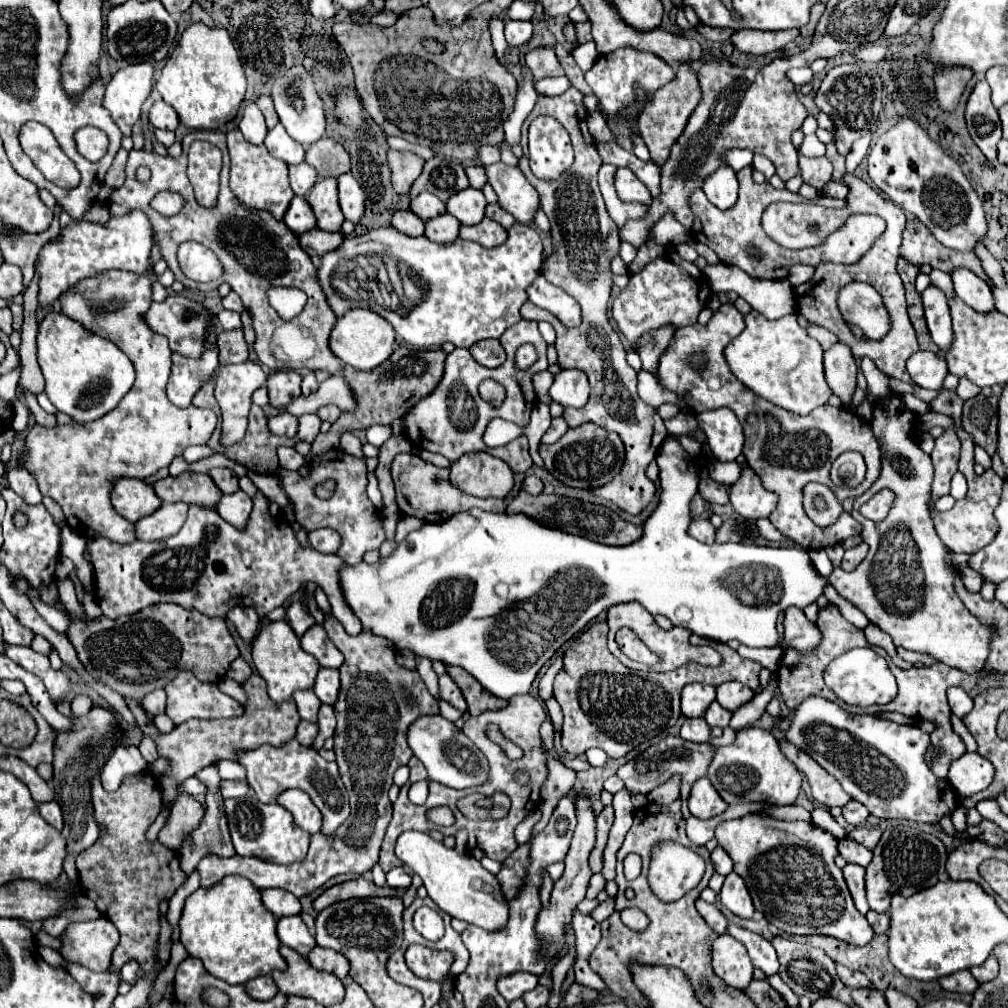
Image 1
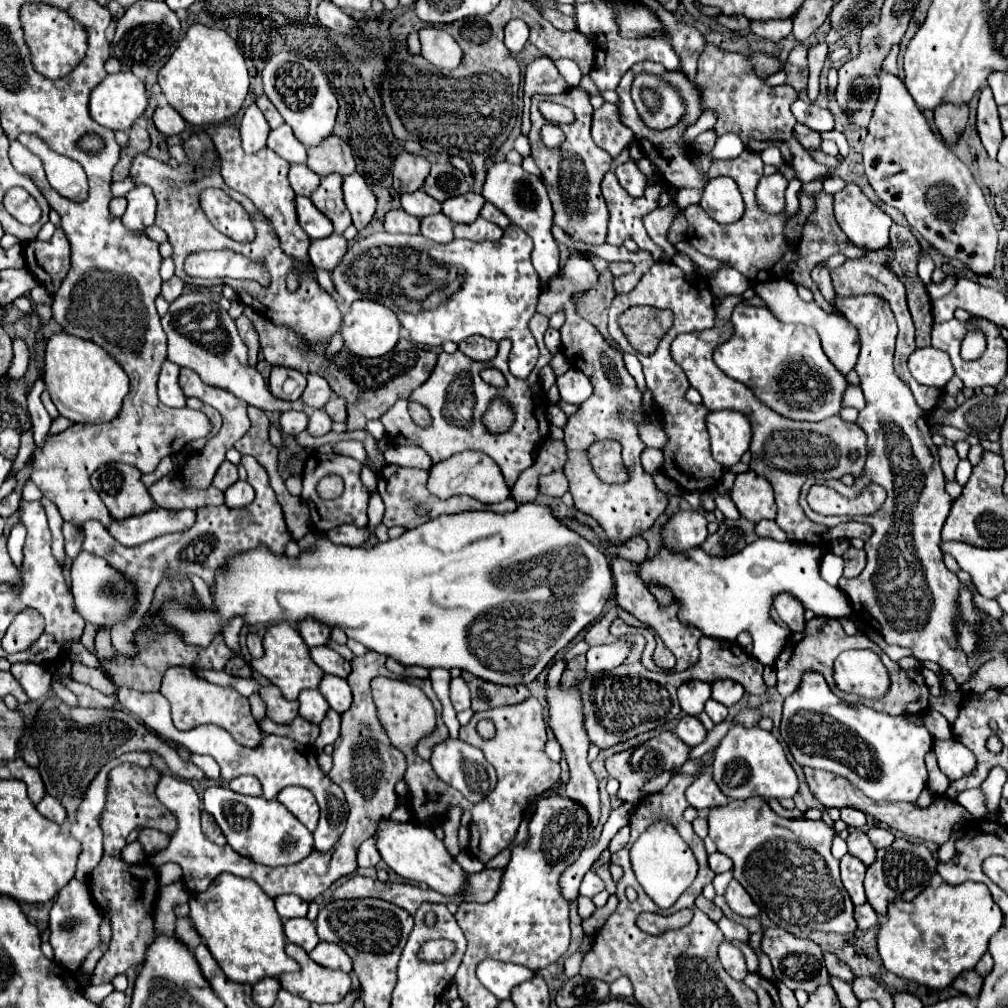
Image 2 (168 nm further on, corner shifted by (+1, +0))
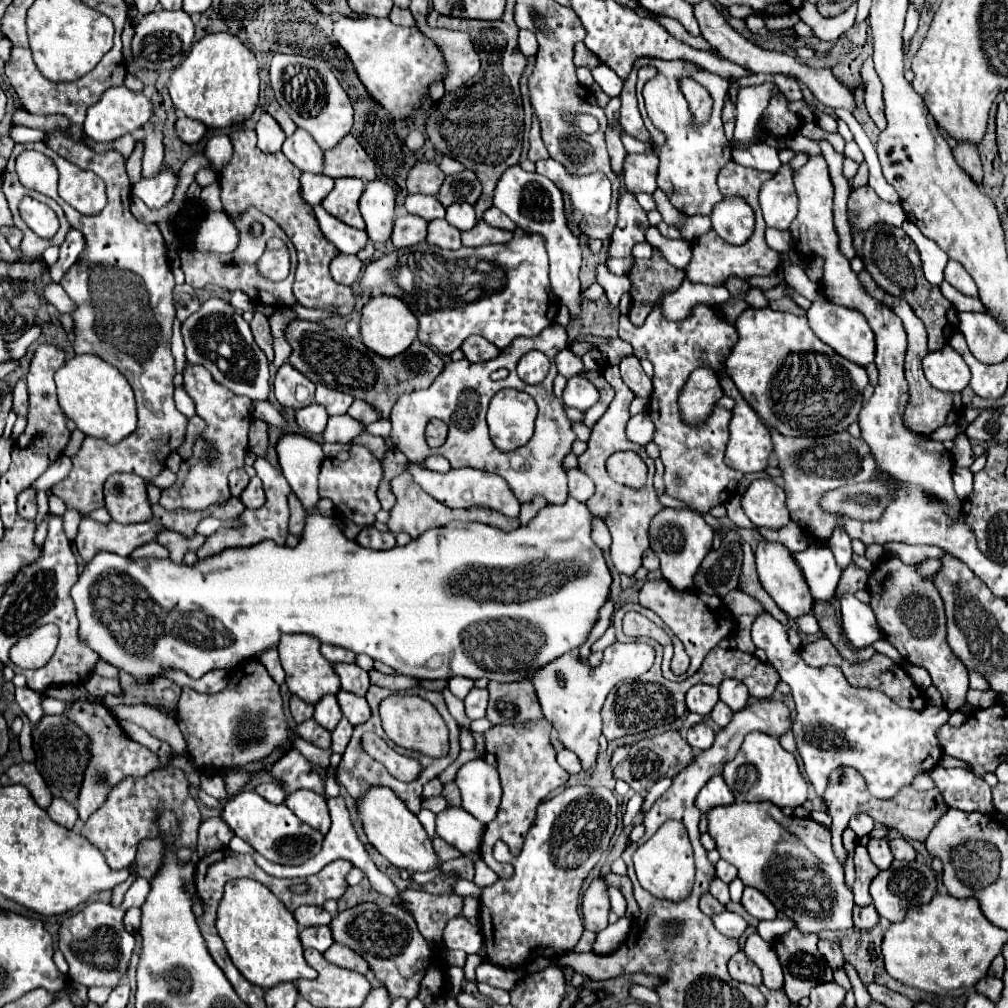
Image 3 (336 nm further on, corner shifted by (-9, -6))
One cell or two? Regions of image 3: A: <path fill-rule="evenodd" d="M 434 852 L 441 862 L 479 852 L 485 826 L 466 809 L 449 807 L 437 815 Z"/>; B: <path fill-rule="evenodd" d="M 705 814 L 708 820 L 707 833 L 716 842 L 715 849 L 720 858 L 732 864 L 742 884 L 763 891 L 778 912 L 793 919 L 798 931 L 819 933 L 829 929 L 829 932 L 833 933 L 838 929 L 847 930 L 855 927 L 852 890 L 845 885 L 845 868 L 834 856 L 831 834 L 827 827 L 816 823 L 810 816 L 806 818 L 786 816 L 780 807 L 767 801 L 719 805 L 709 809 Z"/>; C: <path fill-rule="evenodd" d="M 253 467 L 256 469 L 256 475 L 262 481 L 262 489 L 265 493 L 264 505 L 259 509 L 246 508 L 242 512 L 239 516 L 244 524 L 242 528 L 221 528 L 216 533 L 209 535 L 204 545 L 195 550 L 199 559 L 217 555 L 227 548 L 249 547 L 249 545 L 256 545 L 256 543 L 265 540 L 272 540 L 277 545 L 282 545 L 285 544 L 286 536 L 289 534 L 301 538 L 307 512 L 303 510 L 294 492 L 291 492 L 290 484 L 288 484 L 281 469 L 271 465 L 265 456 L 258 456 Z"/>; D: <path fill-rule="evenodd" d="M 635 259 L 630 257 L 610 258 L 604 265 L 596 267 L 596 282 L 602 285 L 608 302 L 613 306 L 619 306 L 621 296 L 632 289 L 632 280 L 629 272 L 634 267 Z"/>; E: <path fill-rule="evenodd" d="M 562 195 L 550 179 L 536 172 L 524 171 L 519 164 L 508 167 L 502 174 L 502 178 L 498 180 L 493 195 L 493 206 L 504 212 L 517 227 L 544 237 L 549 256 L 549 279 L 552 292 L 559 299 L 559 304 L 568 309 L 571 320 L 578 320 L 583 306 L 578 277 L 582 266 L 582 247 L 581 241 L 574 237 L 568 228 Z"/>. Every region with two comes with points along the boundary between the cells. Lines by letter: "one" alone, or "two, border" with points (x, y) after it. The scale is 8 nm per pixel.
A: two, border (437, 836), (455, 846), (463, 854)
B: one
C: two, border (291, 492), (287, 497), (287, 529), (289, 533)
D: two, border (604, 265), (612, 273), (626, 274), (628, 276)
E: one

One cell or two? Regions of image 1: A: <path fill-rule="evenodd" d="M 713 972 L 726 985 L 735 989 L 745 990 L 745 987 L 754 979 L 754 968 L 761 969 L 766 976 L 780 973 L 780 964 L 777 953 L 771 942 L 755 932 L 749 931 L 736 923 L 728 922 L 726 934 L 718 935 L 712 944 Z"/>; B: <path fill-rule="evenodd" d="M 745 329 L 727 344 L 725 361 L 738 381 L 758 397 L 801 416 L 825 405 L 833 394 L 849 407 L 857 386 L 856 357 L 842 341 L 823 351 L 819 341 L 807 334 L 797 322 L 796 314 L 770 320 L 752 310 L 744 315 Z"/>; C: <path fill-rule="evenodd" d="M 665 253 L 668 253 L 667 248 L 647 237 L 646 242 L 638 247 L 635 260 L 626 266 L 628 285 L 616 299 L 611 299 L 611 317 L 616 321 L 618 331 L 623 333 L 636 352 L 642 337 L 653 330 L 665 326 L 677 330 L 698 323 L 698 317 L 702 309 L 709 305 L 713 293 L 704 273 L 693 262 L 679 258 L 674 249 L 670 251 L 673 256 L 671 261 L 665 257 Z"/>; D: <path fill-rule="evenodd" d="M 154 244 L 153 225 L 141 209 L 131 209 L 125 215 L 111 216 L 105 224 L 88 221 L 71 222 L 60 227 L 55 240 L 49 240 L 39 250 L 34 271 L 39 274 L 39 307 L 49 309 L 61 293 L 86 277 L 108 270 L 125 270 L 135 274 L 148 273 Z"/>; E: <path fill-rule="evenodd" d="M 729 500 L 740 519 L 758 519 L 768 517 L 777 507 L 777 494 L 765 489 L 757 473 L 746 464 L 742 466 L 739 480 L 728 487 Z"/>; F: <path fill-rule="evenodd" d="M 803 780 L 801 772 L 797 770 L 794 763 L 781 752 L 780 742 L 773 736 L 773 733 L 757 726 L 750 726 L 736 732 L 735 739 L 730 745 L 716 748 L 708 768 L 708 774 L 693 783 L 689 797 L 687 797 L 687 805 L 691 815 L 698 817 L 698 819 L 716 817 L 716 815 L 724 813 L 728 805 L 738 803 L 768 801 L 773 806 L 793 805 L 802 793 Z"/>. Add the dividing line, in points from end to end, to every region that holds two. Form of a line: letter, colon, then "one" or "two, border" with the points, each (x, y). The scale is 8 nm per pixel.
A: two, border (725, 934), (729, 934), (744, 946), (754, 967)
B: two, border (824, 352), (824, 376), (833, 393)
C: one
D: one
E: one
F: two, border (706, 775), (712, 787), (728, 804)

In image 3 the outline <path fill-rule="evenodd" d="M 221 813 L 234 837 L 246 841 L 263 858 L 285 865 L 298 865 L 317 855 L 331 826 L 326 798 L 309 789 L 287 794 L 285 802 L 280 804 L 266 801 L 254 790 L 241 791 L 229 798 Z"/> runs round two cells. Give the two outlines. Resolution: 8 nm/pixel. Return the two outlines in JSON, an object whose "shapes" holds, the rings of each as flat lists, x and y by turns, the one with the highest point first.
{"shapes":[[[309,789,296,790,287,794,285,805,309,827,320,831,324,836,328,833,331,826,331,815,323,795]],[[254,790,241,791,229,798,221,813,221,818,230,826,234,837,246,841,259,855,274,863,298,865,321,851,324,835,320,831,298,819,285,802,270,803]]]}

